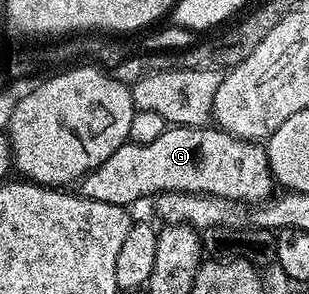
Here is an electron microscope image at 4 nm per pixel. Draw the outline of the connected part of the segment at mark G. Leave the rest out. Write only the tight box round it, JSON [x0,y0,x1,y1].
[78,125,273,209]

